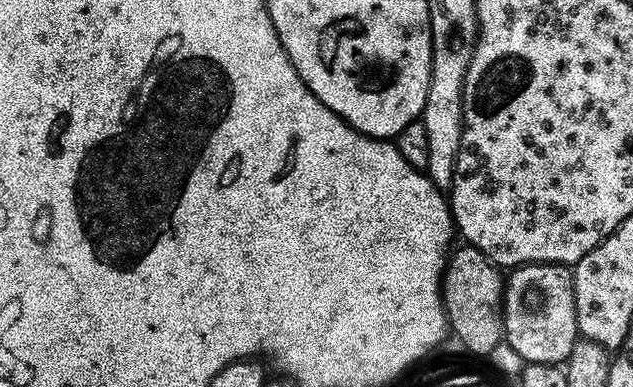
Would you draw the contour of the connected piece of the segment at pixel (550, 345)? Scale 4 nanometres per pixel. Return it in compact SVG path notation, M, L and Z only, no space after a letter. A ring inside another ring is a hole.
M522 264L508 273L505 280L503 301L503 340L524 360L525 364L564 365L575 342L577 331L577 307L573 293L573 274L564 264Z

